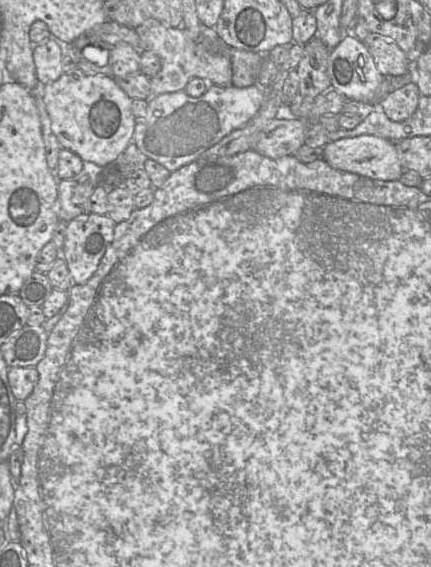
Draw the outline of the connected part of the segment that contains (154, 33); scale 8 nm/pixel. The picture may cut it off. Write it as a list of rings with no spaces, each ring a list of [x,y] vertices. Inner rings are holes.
[[[148,19],[134,29],[143,44],[143,50],[151,50],[161,59],[161,69],[150,78],[151,95],[183,91],[193,78],[201,78],[220,87],[232,86],[232,65],[228,57],[228,46],[224,44],[219,53],[208,52],[197,45],[184,28],[170,28],[154,19]]]

